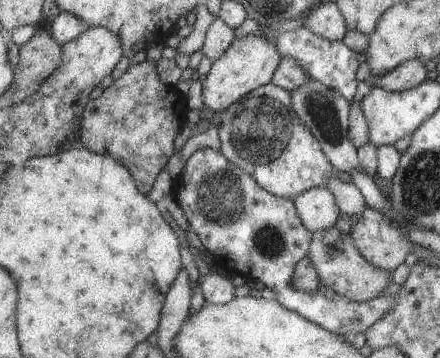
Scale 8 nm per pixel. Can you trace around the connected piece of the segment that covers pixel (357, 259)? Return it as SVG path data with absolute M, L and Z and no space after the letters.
M335 226L311 233L307 258L317 273L321 288L331 288L336 296L361 302L381 296L383 288L391 283L392 271L369 264L357 250L349 233L341 232Z

